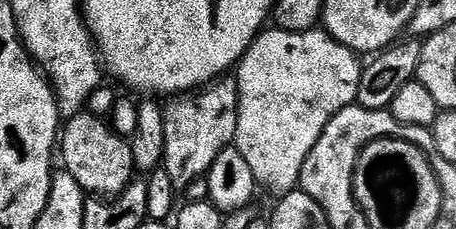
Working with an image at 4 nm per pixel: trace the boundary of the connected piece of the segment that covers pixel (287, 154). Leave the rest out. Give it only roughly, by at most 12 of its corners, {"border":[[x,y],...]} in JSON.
{"border":[[324,30],[261,31],[234,72],[234,147],[297,191],[362,60]]}

